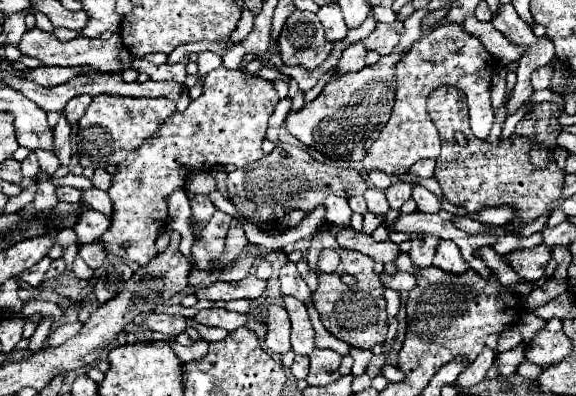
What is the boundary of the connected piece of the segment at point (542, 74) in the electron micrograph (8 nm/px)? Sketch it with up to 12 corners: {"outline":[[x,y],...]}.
{"outline":[[551,65],[535,69],[533,89],[547,89],[553,77]]}

